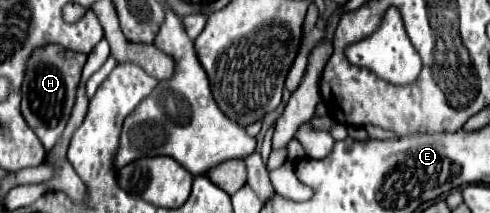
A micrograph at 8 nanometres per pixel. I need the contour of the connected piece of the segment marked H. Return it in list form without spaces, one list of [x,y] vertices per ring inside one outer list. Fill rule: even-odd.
[[[46,45],[42,49],[36,49],[28,61],[26,77],[22,83],[22,115],[26,123],[32,127],[32,131],[38,135],[46,151],[54,147],[70,119],[84,63],[84,53],[66,51],[58,45]]]

